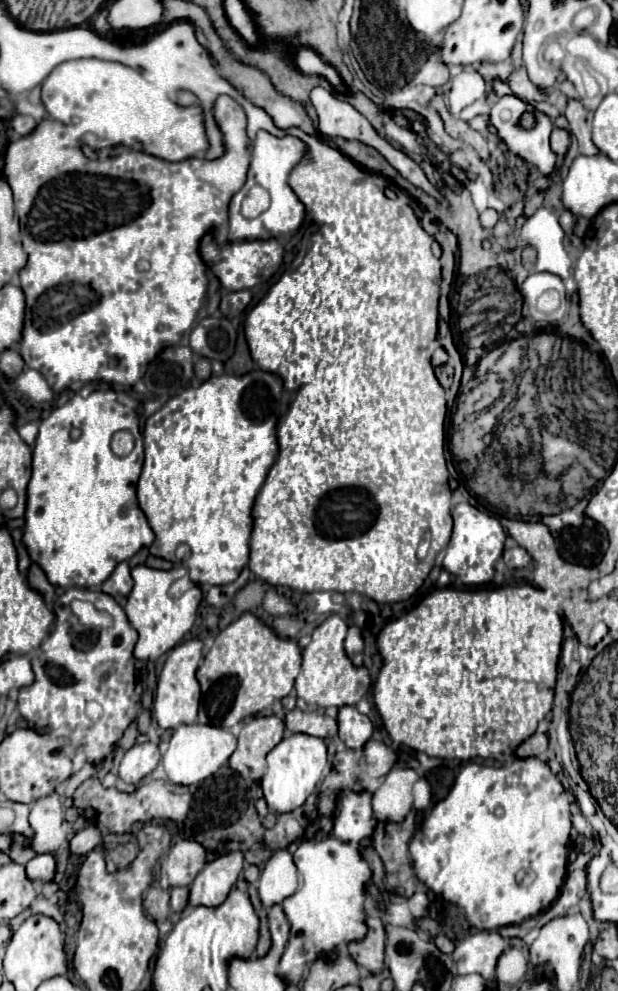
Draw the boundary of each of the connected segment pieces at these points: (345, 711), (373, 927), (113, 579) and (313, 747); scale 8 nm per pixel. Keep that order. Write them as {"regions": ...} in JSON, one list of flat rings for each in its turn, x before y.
{"regions":[[[342,706,338,710,338,736,348,748,362,748,370,740,372,730,372,720,360,714,354,706]],[[366,918,368,932,362,940,352,940,346,944,348,954,356,964,364,966,368,972,378,972,384,966,384,926,380,918]],[[120,562,116,570,110,574,110,578,100,586,102,592,114,596,114,598,124,598,132,590,132,576,130,576,130,566,128,562]],[[288,734,282,742,268,754,268,768,260,780,264,790,264,798,270,810,282,814,292,812,294,808,302,806,306,798,316,790,320,780,324,778,324,770,328,768,326,758,326,742,322,738,310,734]]]}

